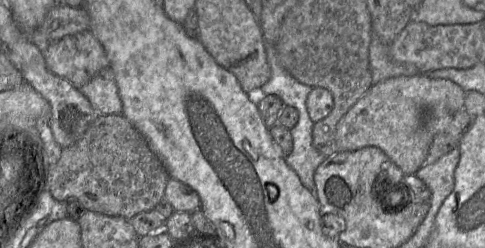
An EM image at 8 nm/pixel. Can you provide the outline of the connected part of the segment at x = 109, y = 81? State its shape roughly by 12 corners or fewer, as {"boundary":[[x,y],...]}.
{"boundary":[[100,70],[80,92],[101,115],[122,114],[114,72]]}

